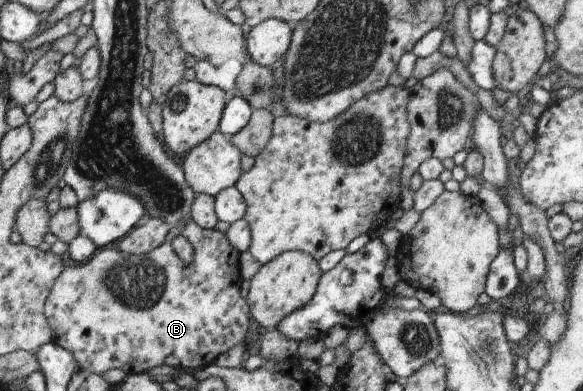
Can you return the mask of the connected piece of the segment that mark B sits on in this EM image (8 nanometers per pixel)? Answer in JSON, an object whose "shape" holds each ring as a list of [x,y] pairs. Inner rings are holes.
{"shape":[[[187,215],[181,227],[178,226],[178,224],[177,226],[173,225],[170,227],[167,236],[165,236],[165,240],[163,240],[157,248],[149,252],[134,255],[123,254],[123,252],[119,252],[117,248],[103,248],[103,250],[95,252],[95,254],[85,262],[77,264],[68,261],[65,263],[63,270],[61,270],[61,274],[55,279],[55,284],[51,287],[49,296],[47,296],[44,304],[43,314],[51,330],[52,341],[71,354],[79,369],[98,375],[103,374],[105,370],[111,370],[111,368],[119,368],[119,370],[122,370],[126,375],[139,375],[140,373],[147,372],[147,370],[151,370],[151,368],[155,368],[155,366],[162,365],[189,372],[203,368],[213,363],[219,354],[225,352],[231,348],[231,346],[239,343],[243,344],[245,336],[247,336],[249,312],[246,301],[239,297],[241,278],[238,260],[239,252],[235,246],[229,244],[229,240],[225,238],[225,232],[218,232],[214,229],[202,229]],[[175,236],[184,236],[187,242],[191,244],[193,251],[192,262],[188,265],[184,265],[181,260],[179,260],[177,254],[175,254],[171,247],[171,240],[173,240]]]}

